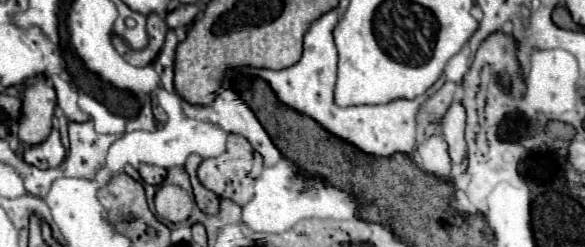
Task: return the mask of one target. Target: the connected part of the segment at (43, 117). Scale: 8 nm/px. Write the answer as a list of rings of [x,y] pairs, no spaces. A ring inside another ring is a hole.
[[[40,76],[36,84],[24,92],[24,120],[20,120],[18,136],[26,144],[42,142],[52,130],[52,118],[56,108],[54,86]]]

